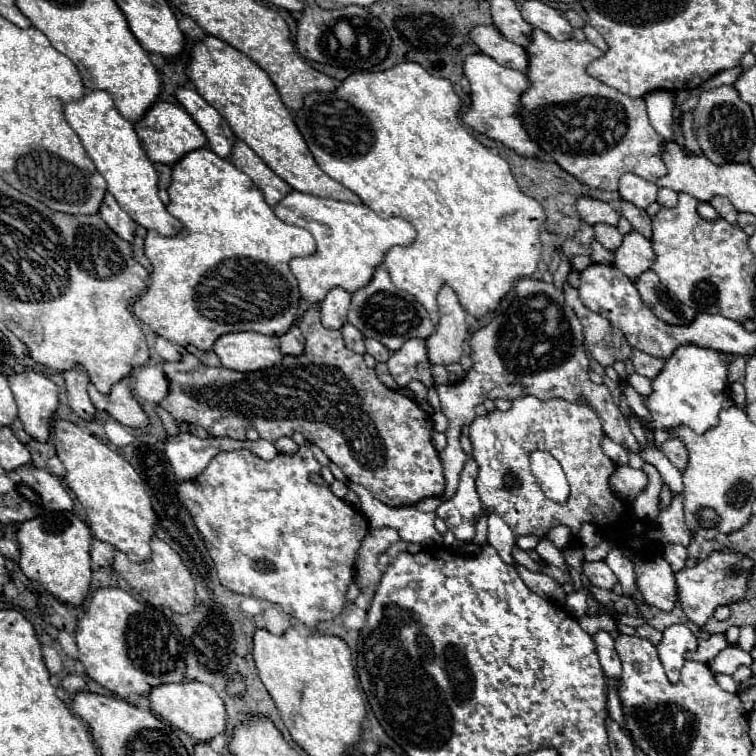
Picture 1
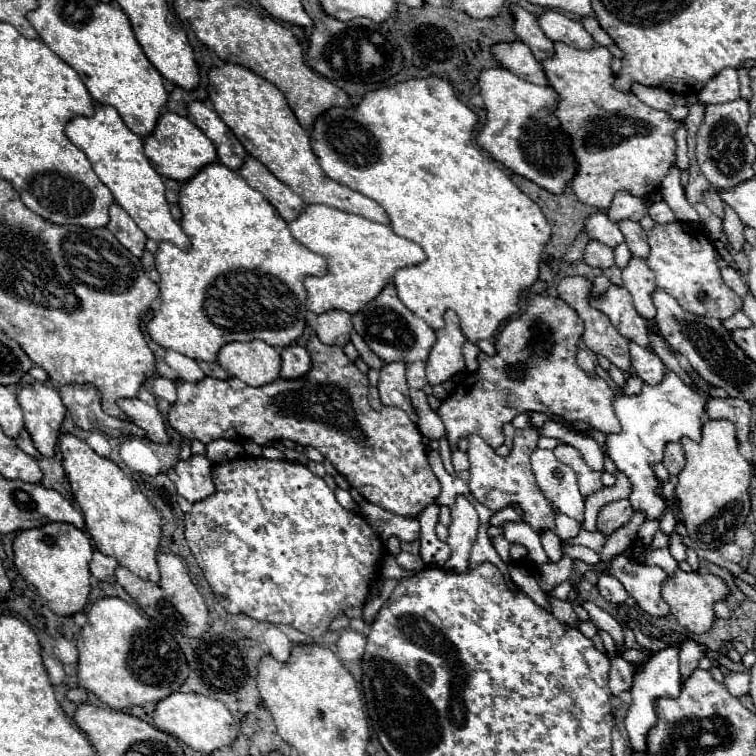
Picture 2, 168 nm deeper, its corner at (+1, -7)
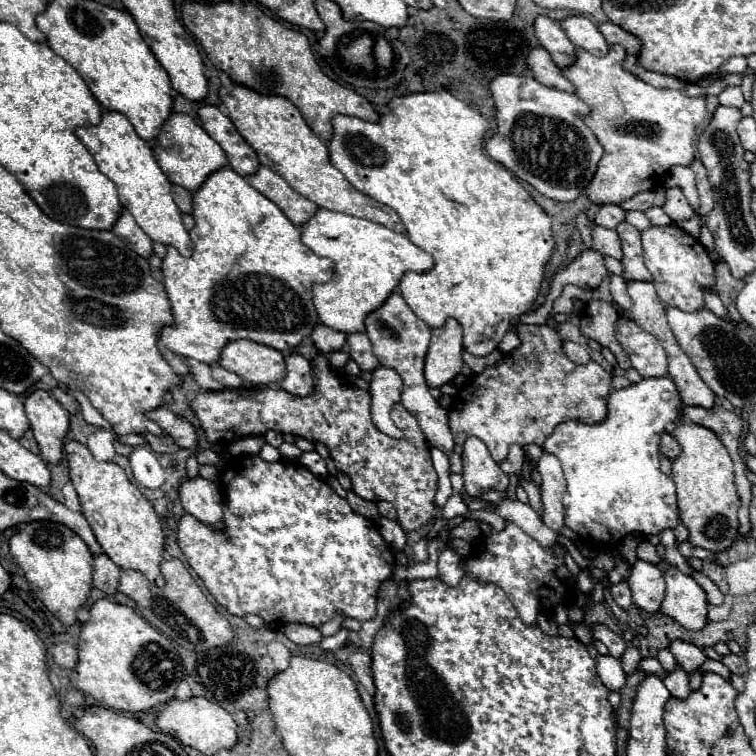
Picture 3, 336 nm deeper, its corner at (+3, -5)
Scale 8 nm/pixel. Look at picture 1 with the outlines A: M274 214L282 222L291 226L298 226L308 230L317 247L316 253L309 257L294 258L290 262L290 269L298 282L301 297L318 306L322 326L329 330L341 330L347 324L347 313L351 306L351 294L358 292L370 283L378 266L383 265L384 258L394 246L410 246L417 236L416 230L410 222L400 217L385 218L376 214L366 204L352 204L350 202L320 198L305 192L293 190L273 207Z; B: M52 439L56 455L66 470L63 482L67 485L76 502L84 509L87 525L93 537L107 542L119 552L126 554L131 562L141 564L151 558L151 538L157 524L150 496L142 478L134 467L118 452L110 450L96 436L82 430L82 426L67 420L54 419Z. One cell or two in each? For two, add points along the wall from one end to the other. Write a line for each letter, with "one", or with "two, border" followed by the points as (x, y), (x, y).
A: two, border (350, 294), (339, 286), (334, 287), (318, 305)
B: one

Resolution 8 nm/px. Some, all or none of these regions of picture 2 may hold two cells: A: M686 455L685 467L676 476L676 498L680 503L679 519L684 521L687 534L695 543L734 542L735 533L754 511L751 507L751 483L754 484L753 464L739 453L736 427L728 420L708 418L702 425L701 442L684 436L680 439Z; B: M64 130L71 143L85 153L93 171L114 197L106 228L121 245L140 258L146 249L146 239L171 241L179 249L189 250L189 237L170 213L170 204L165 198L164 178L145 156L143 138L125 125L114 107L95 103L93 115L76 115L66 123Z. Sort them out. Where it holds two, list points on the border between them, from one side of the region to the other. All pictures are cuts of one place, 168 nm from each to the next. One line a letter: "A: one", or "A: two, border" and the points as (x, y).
A: one
B: two, border (114, 202), (129, 215), (136, 226), (148, 238)

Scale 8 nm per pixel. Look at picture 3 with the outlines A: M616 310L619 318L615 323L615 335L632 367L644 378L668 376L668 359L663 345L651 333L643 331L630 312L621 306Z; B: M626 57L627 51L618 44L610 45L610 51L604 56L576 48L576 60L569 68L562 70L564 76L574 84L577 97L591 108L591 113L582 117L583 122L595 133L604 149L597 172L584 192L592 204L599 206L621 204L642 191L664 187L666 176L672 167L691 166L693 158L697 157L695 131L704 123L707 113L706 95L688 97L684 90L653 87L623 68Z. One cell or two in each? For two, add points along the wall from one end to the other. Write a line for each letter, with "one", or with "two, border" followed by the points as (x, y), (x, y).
A: one
B: one

